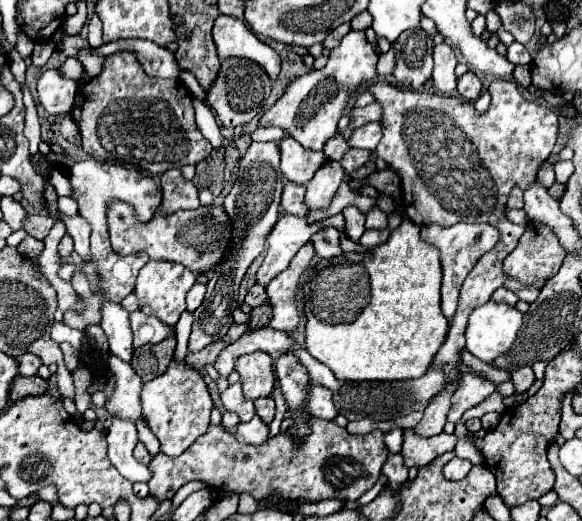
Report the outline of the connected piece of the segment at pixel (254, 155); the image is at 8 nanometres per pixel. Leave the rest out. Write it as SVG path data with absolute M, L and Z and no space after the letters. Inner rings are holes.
M251 143L247 153L241 157L237 167L237 179L229 195L225 197L225 211L233 221L235 237L233 249L227 253L227 259L215 267L209 275L207 283L207 295L201 303L201 307L193 313L193 333L189 339L189 351L201 351L213 341L219 341L227 329L231 327L231 311L239 307L237 293L239 283L247 271L247 267L253 263L253 259L265 249L265 237L273 229L275 221L279 219L279 203L281 203L281 191L283 191L283 173L279 169L279 143Z

